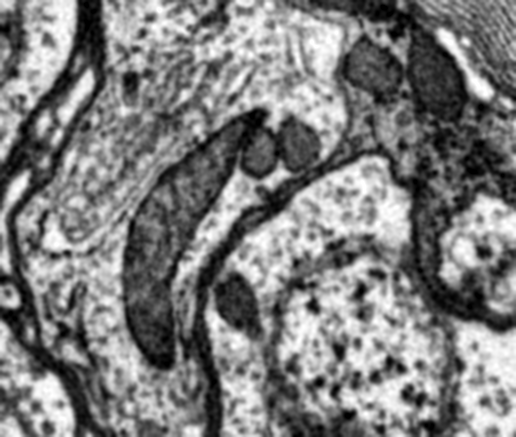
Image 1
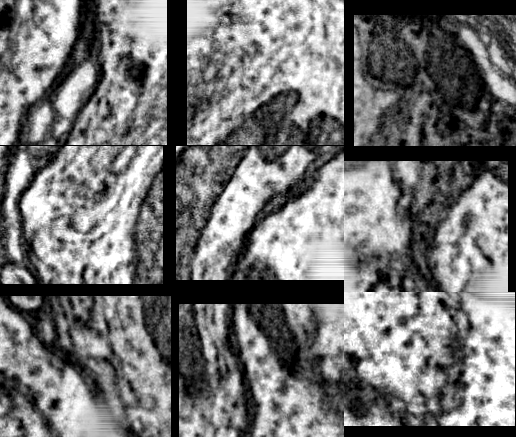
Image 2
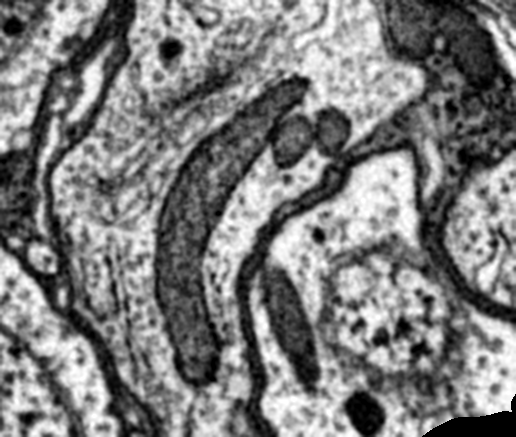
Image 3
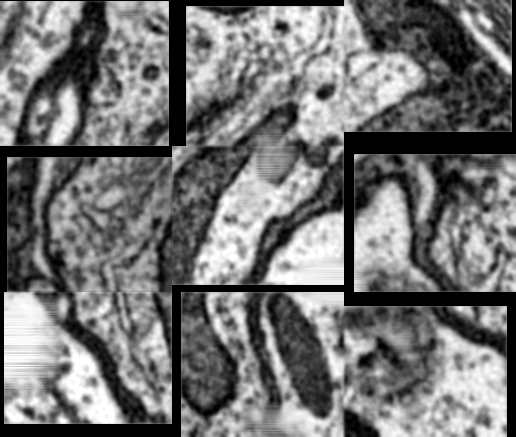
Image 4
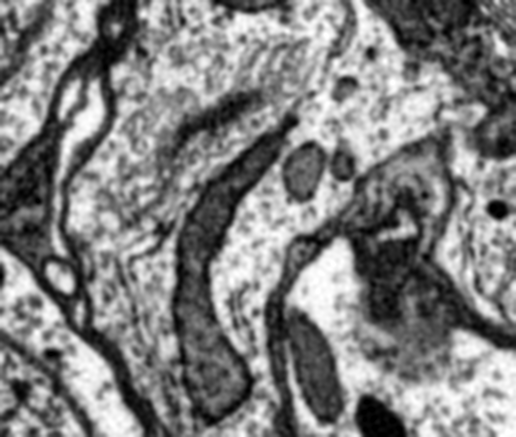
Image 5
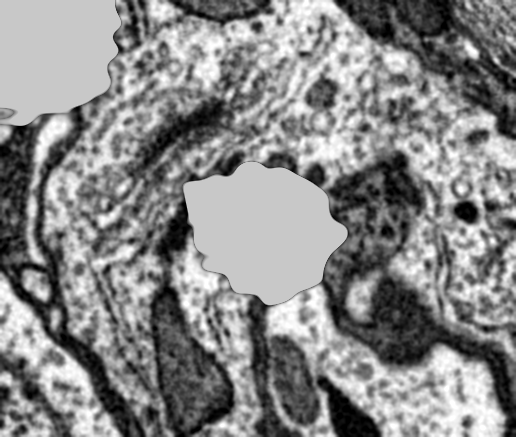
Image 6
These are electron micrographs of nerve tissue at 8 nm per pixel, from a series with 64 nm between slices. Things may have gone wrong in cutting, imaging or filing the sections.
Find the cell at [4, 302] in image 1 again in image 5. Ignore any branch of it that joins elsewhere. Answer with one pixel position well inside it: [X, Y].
[60, 277]

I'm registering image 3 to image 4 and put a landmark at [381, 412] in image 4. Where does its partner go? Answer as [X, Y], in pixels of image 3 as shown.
[391, 388]

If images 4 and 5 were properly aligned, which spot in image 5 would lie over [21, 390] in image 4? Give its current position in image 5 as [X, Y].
[32, 395]

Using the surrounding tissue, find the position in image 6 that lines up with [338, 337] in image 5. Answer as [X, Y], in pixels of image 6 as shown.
[312, 343]

